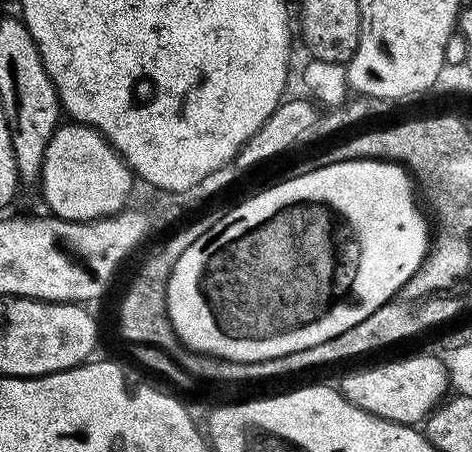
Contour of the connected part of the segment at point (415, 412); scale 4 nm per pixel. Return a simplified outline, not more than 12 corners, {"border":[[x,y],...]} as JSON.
{"border":[[437,355],[348,373],[342,395],[411,426],[447,399]]}

